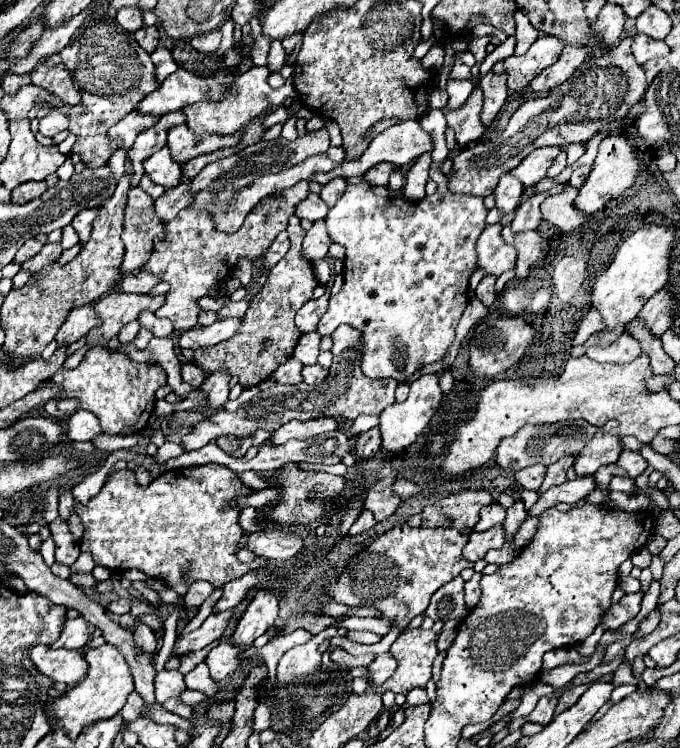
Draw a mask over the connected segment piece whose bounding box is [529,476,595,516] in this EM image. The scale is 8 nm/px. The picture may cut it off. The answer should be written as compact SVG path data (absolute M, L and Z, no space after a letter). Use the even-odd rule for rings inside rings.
M593 476L587 478L577 478L573 482L565 482L561 486L549 488L547 492L543 492L539 496L539 500L533 504L533 508L529 510L529 516L541 516L547 508L553 508L559 502L565 504L577 504L579 500L583 500L591 490L595 488Z

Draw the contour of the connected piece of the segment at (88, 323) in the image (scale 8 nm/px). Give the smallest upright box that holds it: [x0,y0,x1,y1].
[55,304,99,344]

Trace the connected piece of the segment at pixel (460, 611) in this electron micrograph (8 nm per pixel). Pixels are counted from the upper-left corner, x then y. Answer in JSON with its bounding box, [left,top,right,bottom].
[425,576,465,620]

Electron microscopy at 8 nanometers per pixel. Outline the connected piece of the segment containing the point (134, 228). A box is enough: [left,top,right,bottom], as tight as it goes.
[123,188,165,274]

